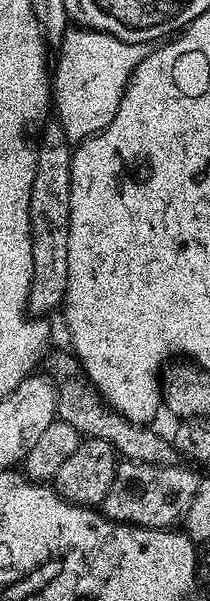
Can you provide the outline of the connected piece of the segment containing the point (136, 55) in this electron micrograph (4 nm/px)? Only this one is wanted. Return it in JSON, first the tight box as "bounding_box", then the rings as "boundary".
{"bounding_box":[51,27,151,145],"boundary":[[[80,27],[68,28],[61,40],[61,53],[51,79],[51,101],[69,143],[78,145],[109,125],[130,75],[151,49],[148,44],[129,44],[109,33]]]}

